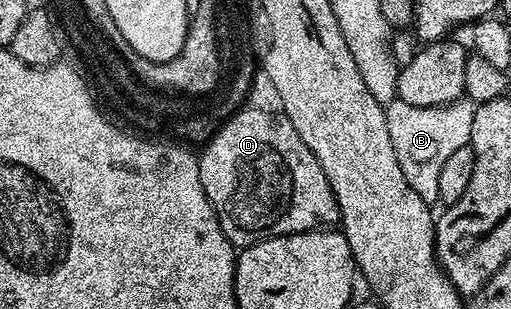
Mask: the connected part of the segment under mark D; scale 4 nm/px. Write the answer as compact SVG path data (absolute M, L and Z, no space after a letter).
M249 106L234 112L233 115L218 128L214 135L206 141L198 156L198 165L200 166L200 182L204 186L204 194L208 194L208 202L212 202L212 206L216 210L218 221L224 230L224 234L236 246L255 244L256 242L267 240L273 236L291 236L297 232L312 232L318 229L326 230L339 223L338 202L334 197L332 186L320 166L320 162L316 158L316 154L312 154L312 150L308 150L304 138L300 138L300 134L296 134L296 126L292 126L292 122L283 113L265 112L264 110L254 109Z

